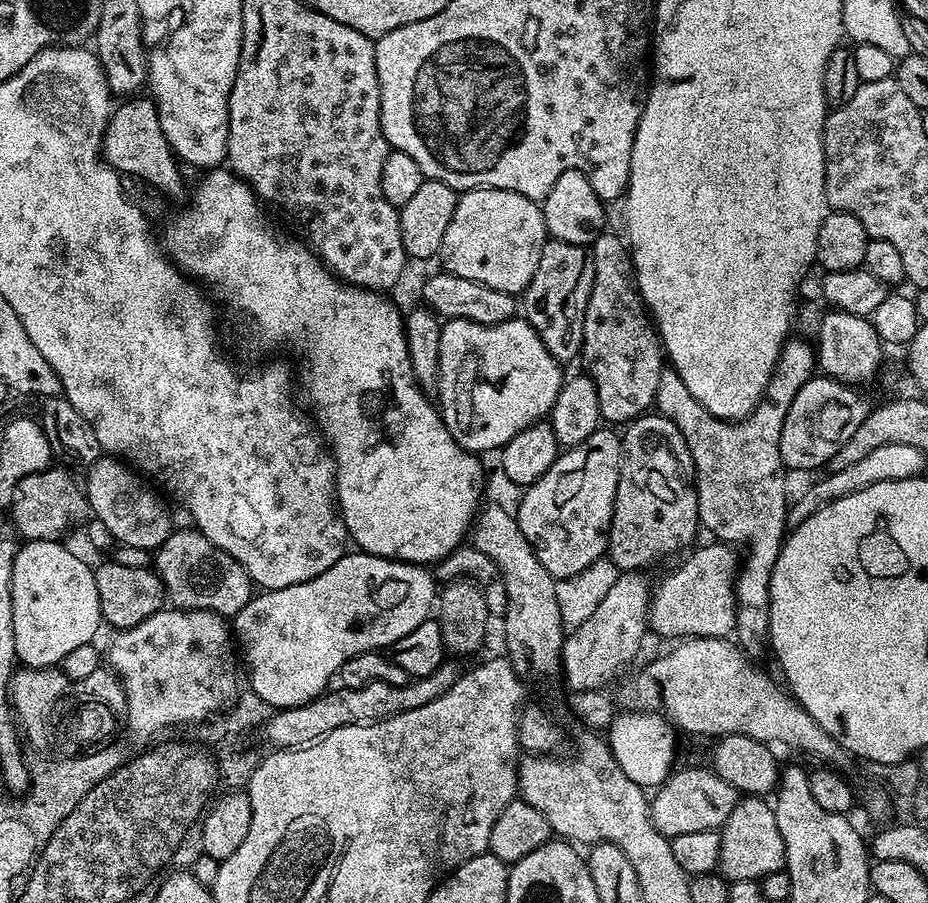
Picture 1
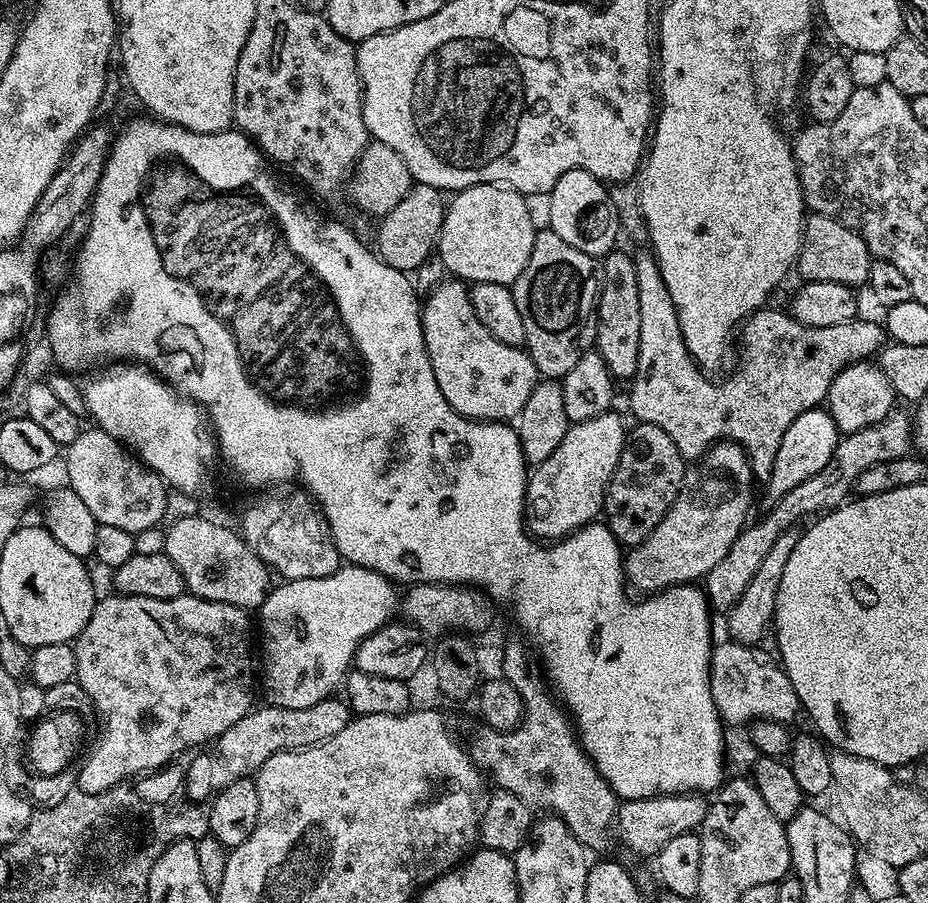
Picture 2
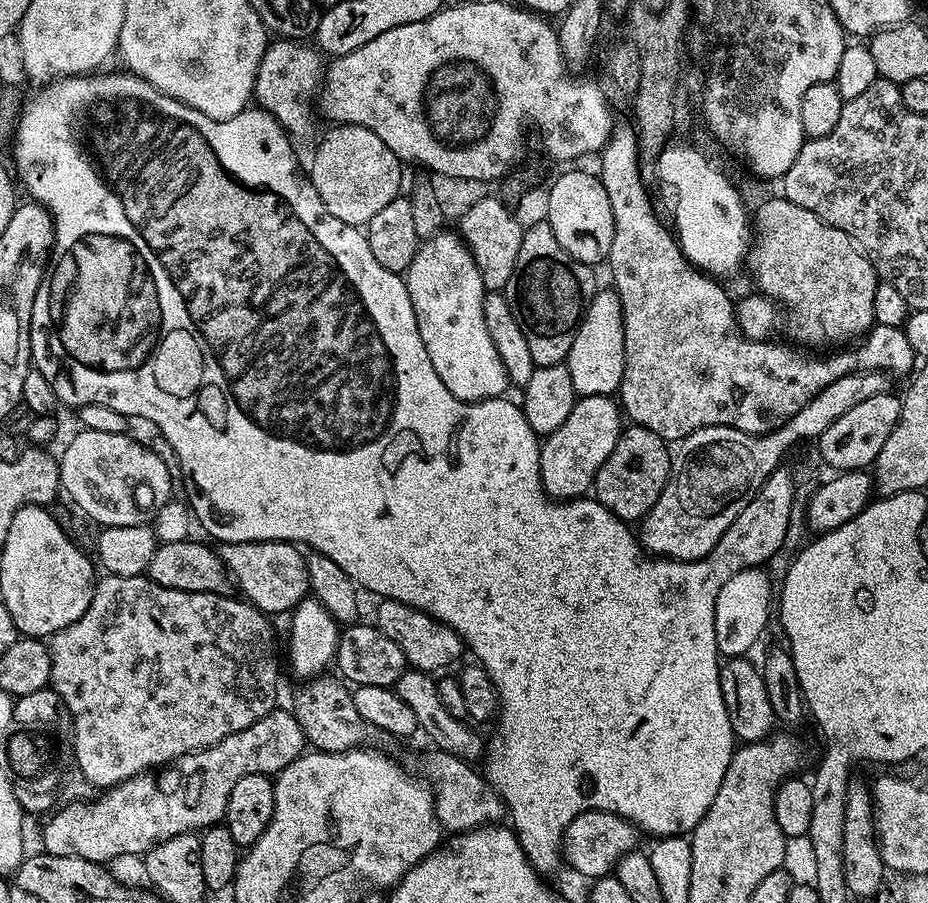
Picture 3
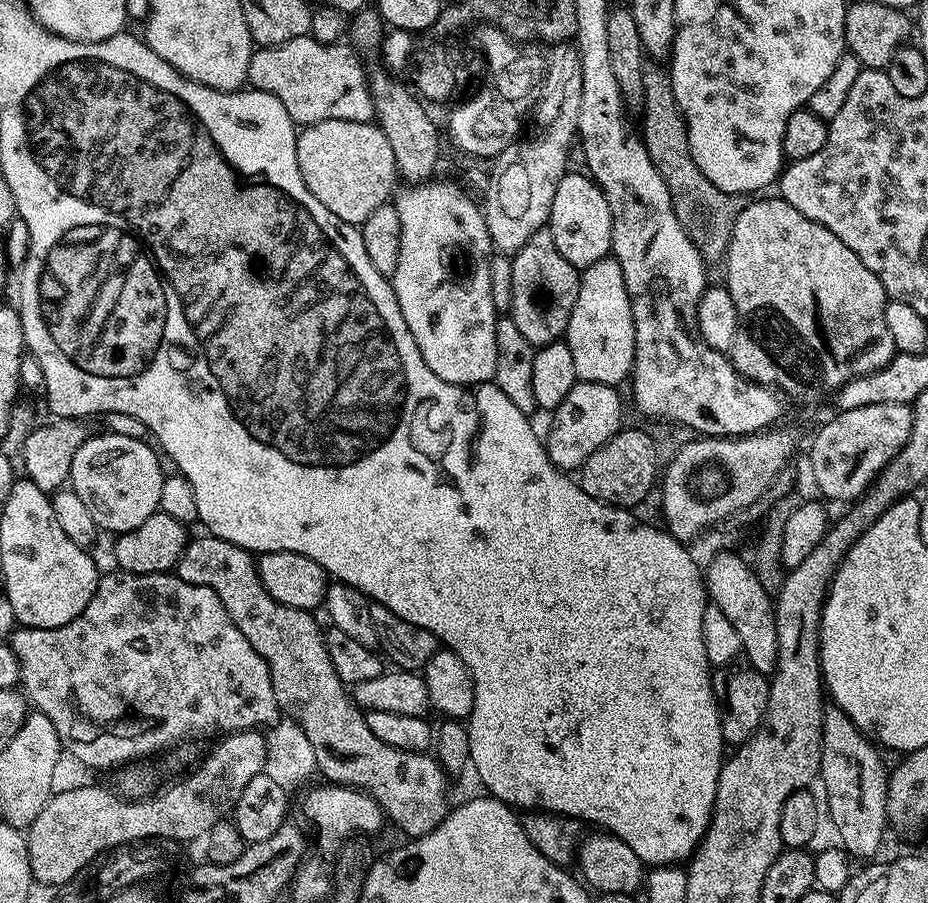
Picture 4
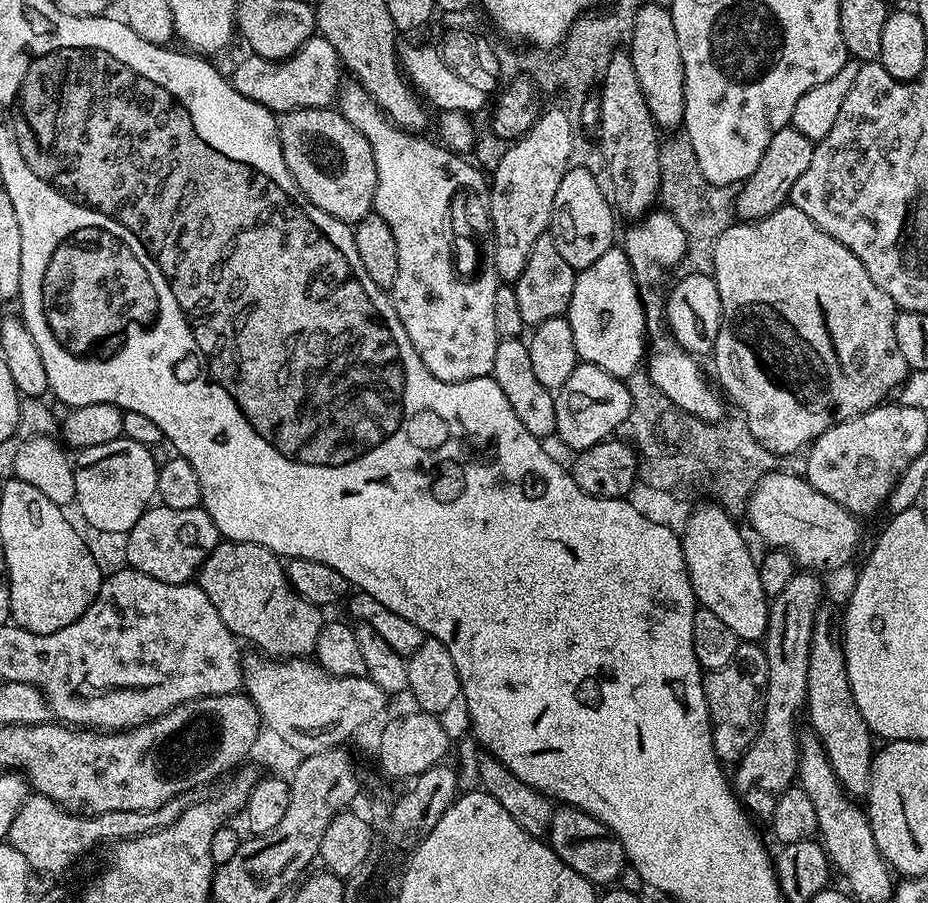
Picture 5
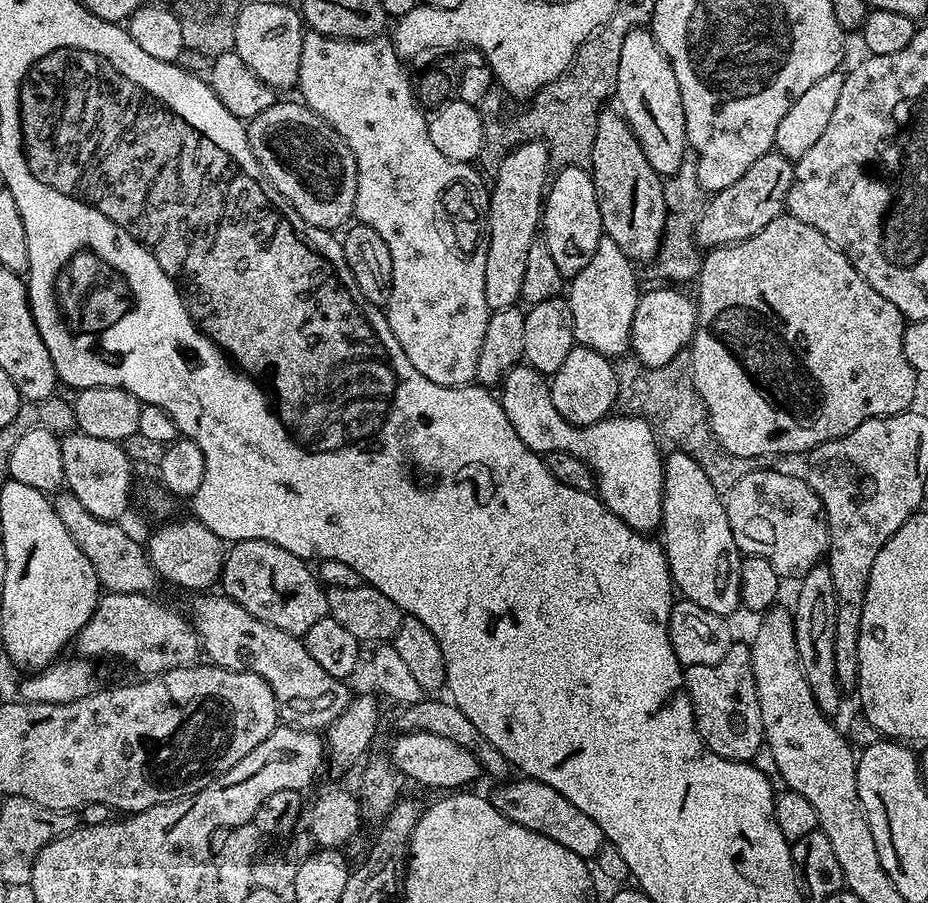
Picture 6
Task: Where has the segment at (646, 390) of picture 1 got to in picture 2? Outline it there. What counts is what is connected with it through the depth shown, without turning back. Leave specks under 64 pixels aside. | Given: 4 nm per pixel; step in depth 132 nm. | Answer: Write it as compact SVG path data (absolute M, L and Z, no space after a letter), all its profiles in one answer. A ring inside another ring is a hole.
M613 250L603 257L602 279L598 284L596 302L595 351L606 362L608 373L617 381L631 381L638 366L638 329L642 326L638 315L638 276L634 274L635 261L630 255Z

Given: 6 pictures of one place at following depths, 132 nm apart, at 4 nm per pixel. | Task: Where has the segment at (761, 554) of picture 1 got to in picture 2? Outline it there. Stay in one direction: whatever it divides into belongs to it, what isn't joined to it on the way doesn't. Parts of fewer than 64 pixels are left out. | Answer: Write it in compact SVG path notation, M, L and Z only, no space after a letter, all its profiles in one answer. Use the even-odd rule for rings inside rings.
M644 250L644 253L640 257L637 255L634 261L636 263L634 266L634 274L638 276L638 315L642 326L638 329L638 366L630 381L630 387L632 389L628 392L628 404L632 407L633 414L637 416L635 419L639 423L658 426L658 430L663 430L669 436L670 442L674 442L674 446L678 446L678 454L682 454L685 461L695 462L712 445L721 442L731 442L740 445L744 449L744 453L747 454L749 462L752 463L753 477L757 481L766 482L774 470L774 458L778 458L778 446L782 446L782 434L786 434L786 430L790 430L790 422L794 422L794 418L798 418L798 414L802 414L811 408L821 407L827 401L828 391L834 382L834 378L845 366L867 361L869 358L875 357L880 349L885 347L886 332L877 321L876 325L872 320L857 318L845 324L839 324L838 326L806 326L802 322L793 319L787 311L779 312L778 309L772 308L773 306L765 306L760 311L753 312L743 325L742 333L744 332L744 337L740 340L740 365L737 366L732 380L712 380L716 378L709 378L705 375L700 365L693 360L691 354L688 352L686 342L682 338L678 314L674 310L674 302L670 302L670 290L666 290L666 282L662 282L662 274L660 273L660 268L656 265L656 257L652 255L651 251Z

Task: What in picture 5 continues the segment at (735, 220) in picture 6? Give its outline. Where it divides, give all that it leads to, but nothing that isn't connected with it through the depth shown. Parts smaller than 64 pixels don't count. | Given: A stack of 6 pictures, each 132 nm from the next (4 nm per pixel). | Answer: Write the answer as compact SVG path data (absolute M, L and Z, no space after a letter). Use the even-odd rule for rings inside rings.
M791 126L778 130L774 138L770 138L770 146L766 146L766 154L762 154L762 162L758 162L758 170L750 174L747 180L739 185L734 196L734 212L741 221L747 222L768 216L775 208L781 208L791 197L794 182L798 182L798 174L804 173L810 166L810 158L814 158L816 149L814 141Z

